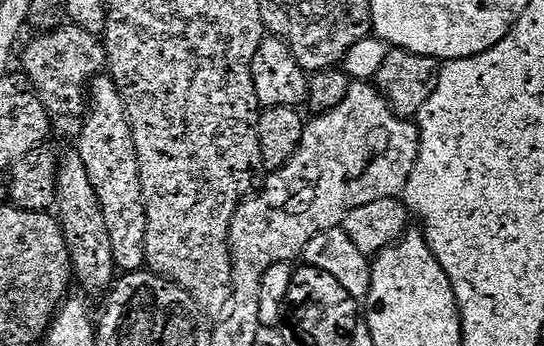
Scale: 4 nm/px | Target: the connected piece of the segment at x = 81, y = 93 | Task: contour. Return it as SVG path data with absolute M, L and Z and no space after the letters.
M64 24L47 34L34 37L21 55L52 110L77 118L86 115L87 89L92 79L98 77L107 66L106 45L99 41L98 35L74 24Z

